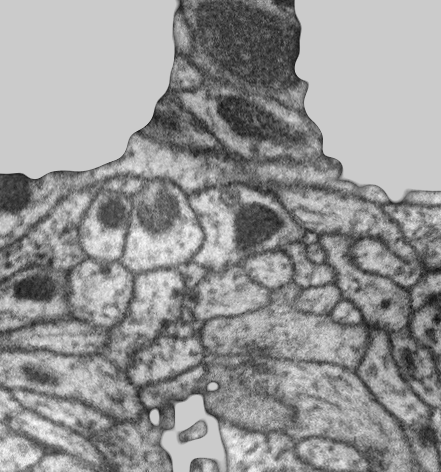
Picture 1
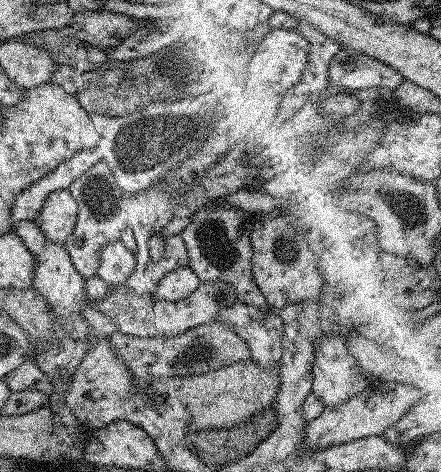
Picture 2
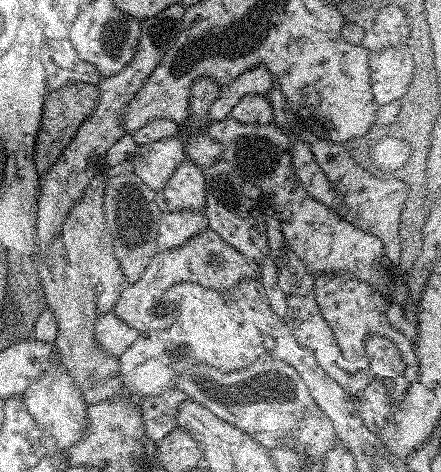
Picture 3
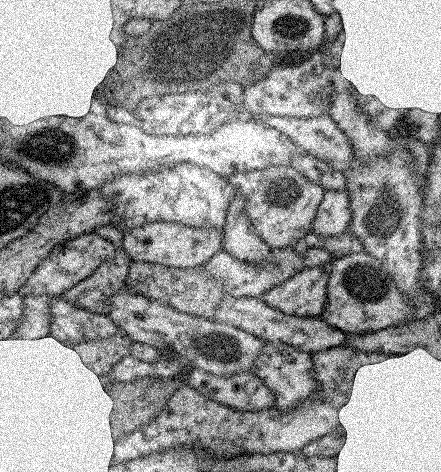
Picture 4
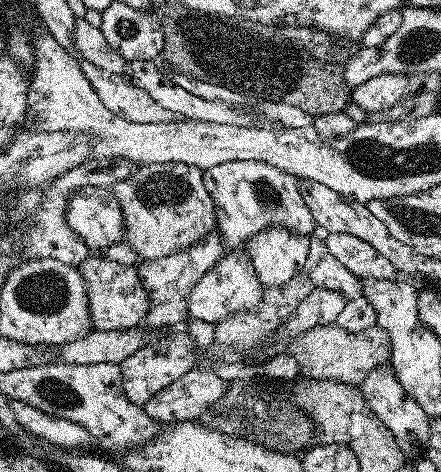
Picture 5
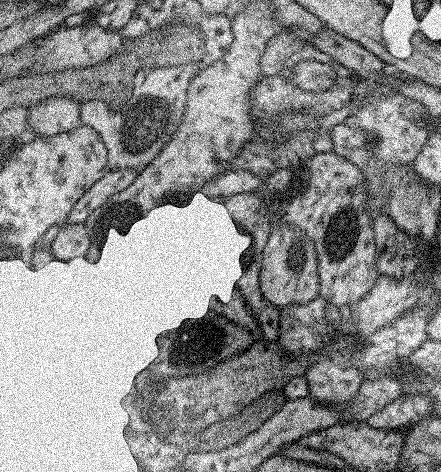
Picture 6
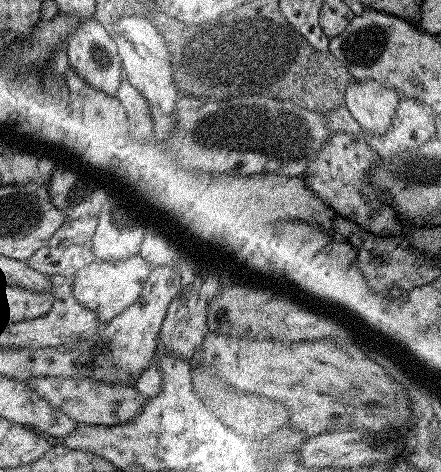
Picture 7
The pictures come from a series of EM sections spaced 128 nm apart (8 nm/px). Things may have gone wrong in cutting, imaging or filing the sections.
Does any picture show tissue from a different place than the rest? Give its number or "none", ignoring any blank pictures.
none

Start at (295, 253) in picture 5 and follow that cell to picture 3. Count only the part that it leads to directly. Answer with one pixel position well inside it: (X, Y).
(186, 189)

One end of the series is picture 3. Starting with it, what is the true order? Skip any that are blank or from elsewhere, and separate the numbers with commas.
3, 6, 2, 7, 1, 5, 4

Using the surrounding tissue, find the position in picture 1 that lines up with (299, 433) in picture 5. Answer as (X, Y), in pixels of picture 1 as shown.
(303, 414)

